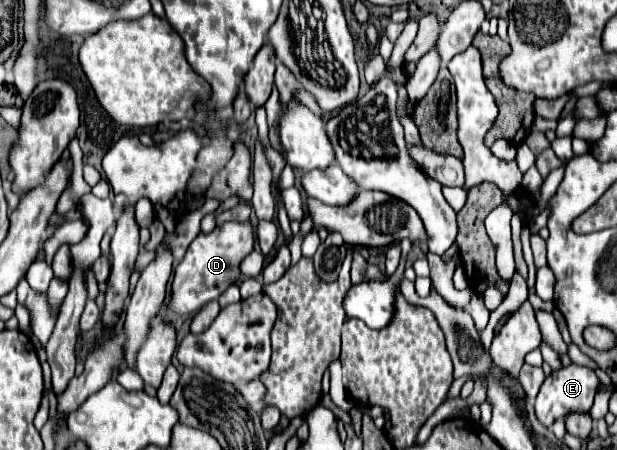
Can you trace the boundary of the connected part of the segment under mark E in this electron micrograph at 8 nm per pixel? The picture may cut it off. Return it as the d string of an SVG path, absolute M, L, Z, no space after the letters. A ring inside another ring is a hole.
M576 364L560 368L560 370L552 372L544 380L544 384L540 388L540 394L536 396L536 406L534 406L536 418L544 426L550 428L556 418L564 418L572 410L576 410L576 412L588 412L598 390L600 390L600 380L598 380L598 376L596 376L596 372L592 368L584 368L584 366L576 366Z

